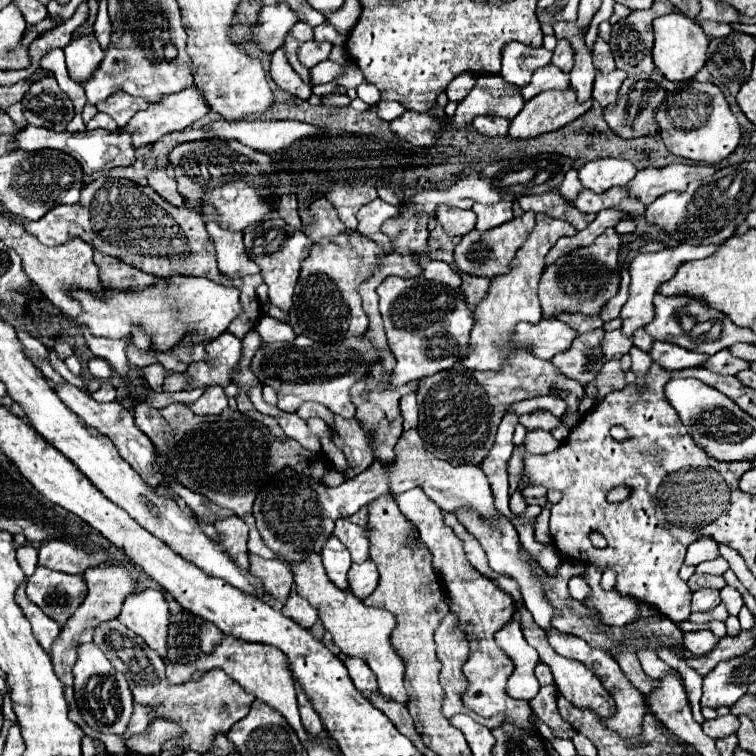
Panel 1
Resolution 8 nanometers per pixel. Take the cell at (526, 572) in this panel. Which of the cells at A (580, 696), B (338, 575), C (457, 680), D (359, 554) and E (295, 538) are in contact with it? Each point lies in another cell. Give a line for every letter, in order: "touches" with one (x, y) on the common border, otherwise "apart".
A: touches (533, 618)
B: apart
C: apart
D: apart
E: touches (476, 512)

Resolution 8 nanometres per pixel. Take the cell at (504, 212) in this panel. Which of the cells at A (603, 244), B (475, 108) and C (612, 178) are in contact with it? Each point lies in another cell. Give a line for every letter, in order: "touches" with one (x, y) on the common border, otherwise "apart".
A: apart
B: apart
C: apart

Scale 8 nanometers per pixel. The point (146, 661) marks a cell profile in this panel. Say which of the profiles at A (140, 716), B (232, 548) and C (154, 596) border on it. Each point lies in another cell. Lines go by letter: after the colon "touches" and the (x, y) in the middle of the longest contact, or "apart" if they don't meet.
A: touches (145, 706)
B: apart
C: touches (140, 638)

